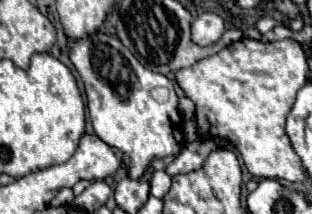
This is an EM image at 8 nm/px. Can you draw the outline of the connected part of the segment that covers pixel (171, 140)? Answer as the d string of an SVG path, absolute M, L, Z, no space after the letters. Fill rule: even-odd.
M104 31L70 41L68 49L70 61L84 81L94 133L122 151L130 177L140 177L150 159L178 153L184 147L182 117L172 81L142 67L118 37Z

